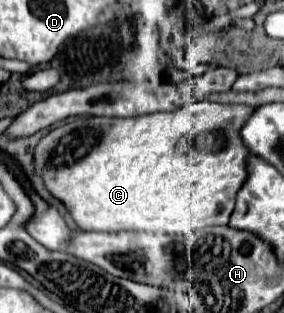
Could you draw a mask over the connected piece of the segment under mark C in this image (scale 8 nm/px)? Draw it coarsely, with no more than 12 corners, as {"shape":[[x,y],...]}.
{"shape":[[256,109],[80,117],[34,151],[84,231],[228,225]]}

